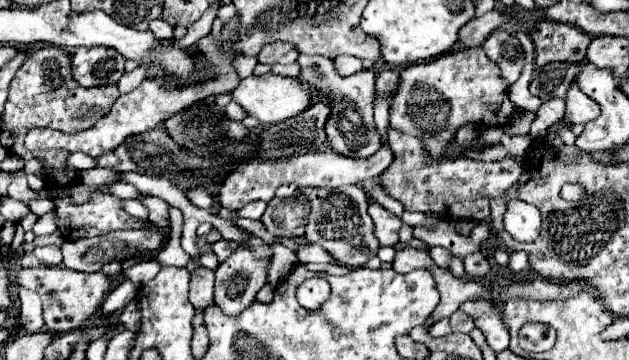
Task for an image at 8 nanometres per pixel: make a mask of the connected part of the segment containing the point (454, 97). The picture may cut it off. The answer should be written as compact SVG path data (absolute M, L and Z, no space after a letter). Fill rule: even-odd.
M481 47L455 51L437 61L423 61L401 73L401 85L391 103L389 127L409 133L425 145L427 161L435 163L443 157L457 129L463 125L507 125L517 107L507 97L509 83L501 77L501 69Z

